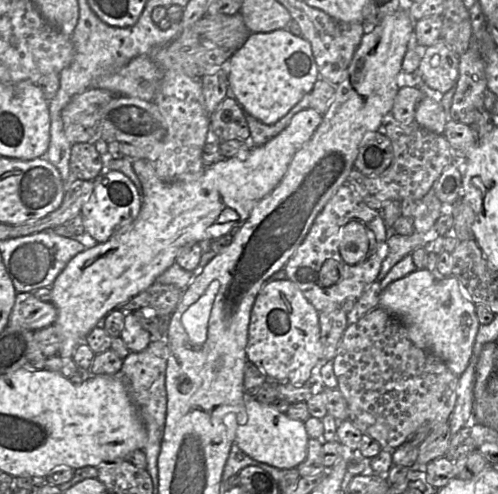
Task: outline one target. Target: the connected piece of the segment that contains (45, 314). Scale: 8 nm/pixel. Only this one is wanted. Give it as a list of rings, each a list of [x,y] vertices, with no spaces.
[[[31,292],[17,293],[9,316],[9,326],[36,331],[52,325],[57,309],[51,301],[41,301]]]

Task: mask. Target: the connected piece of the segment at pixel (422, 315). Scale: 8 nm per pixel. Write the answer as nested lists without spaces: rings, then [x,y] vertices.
[[[426,269],[416,270],[384,289],[378,307],[403,324],[409,339],[417,348],[438,357],[456,376],[461,376],[467,369],[481,324],[476,314],[475,303],[455,277],[445,277],[439,272],[430,272]]]

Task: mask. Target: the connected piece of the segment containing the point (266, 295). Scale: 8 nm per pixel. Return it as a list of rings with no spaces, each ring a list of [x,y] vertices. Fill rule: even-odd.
[[[289,279],[267,281],[256,297],[251,311],[248,330],[248,344],[246,355],[248,362],[252,362],[268,377],[278,384],[305,385],[317,362],[322,358],[322,344],[319,324],[319,312],[305,298],[295,283]]]

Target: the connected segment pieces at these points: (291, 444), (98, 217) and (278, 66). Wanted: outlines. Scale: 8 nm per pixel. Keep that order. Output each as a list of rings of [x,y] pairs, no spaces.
[[[255,398],[245,400],[245,413],[247,420],[244,424],[238,424],[239,415],[235,415],[234,419],[237,419],[235,443],[246,455],[280,470],[297,468],[306,459],[309,436],[304,422],[290,419],[286,414],[279,412],[272,405],[259,403]]]
[[[104,169],[93,183],[93,192],[80,213],[85,231],[99,244],[109,240],[137,218],[141,209],[141,196],[133,181],[116,170]]]
[[[285,29],[251,33],[228,62],[229,91],[246,114],[272,125],[284,117],[320,77],[311,44]]]

